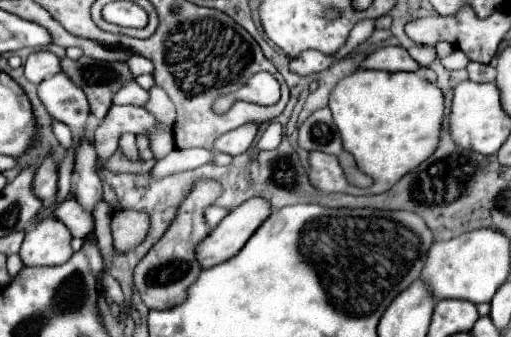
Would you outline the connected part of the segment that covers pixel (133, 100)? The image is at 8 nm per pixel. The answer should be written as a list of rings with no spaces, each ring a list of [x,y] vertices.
[[[134,80],[132,84],[126,84],[126,88],[114,96],[114,104],[134,104],[134,106],[144,106],[148,102],[148,92],[140,88]]]

